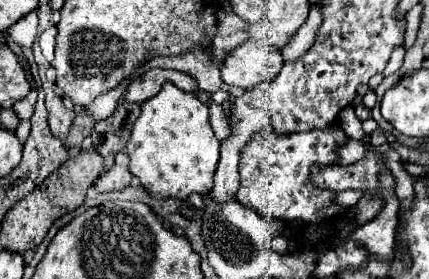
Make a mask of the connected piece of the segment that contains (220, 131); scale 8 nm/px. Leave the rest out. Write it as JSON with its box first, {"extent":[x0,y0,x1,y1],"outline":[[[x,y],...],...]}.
{"extent":[209,104,229,142],"outline":[[[211,104],[209,106],[209,112],[211,112],[211,126],[213,126],[213,130],[215,130],[215,136],[217,136],[217,140],[219,142],[223,142],[227,136],[229,136],[229,128],[227,128],[227,122],[225,122],[225,116],[223,116],[223,110],[221,110],[221,106],[219,104]]]}

